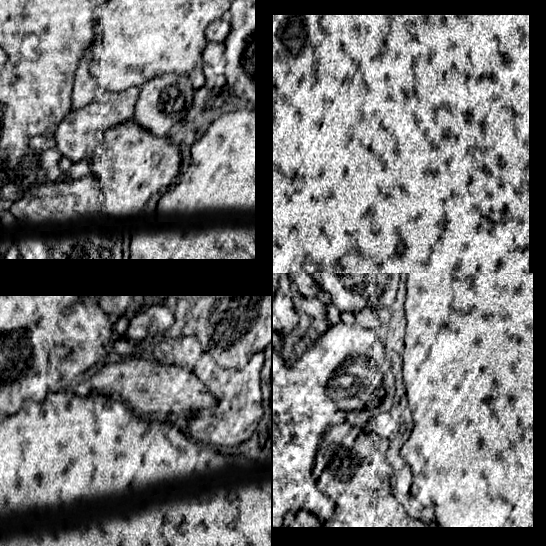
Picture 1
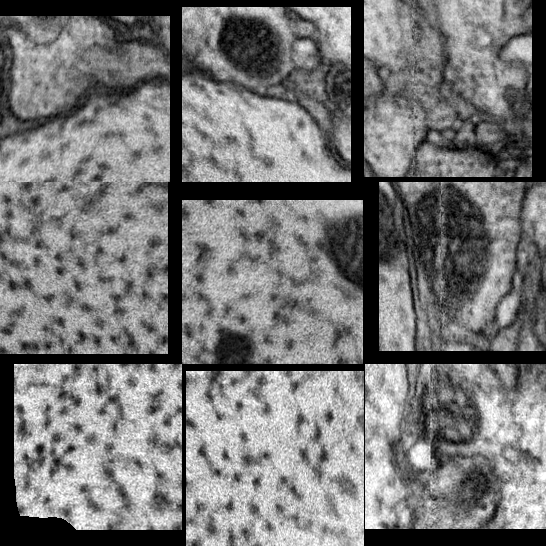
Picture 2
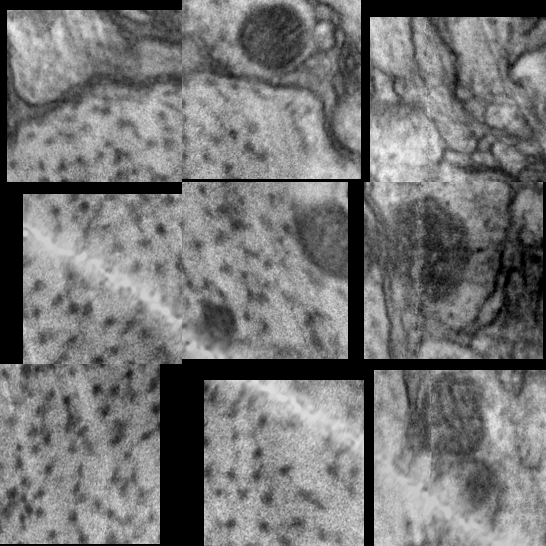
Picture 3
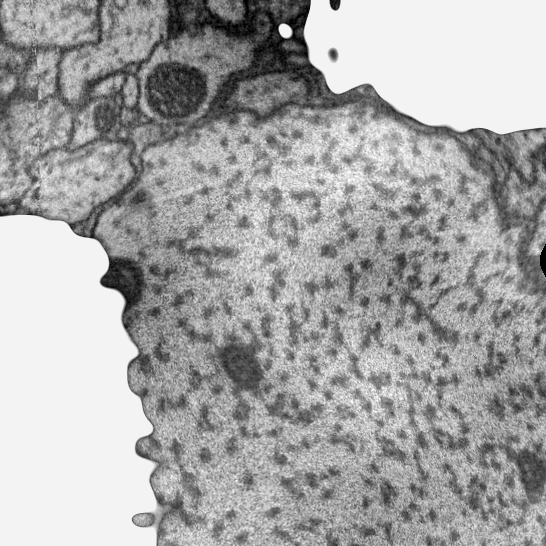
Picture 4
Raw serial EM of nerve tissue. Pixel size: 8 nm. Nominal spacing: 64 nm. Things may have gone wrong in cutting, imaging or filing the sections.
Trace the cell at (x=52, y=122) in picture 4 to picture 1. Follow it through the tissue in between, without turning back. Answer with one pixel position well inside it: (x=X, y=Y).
(x=77, y=134)

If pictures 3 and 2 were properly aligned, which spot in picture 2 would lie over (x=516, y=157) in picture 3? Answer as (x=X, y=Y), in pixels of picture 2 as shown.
(x=499, y=136)

